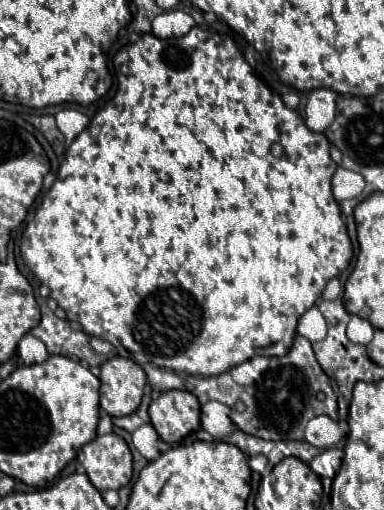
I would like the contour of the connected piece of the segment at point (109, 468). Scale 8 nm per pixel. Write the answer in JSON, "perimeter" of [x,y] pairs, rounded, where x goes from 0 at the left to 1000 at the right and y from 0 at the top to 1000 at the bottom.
{"perimeter":[[[302,849],[224,869],[198,900],[255,963],[313,959],[344,939],[344,888],[328,865]]]}

